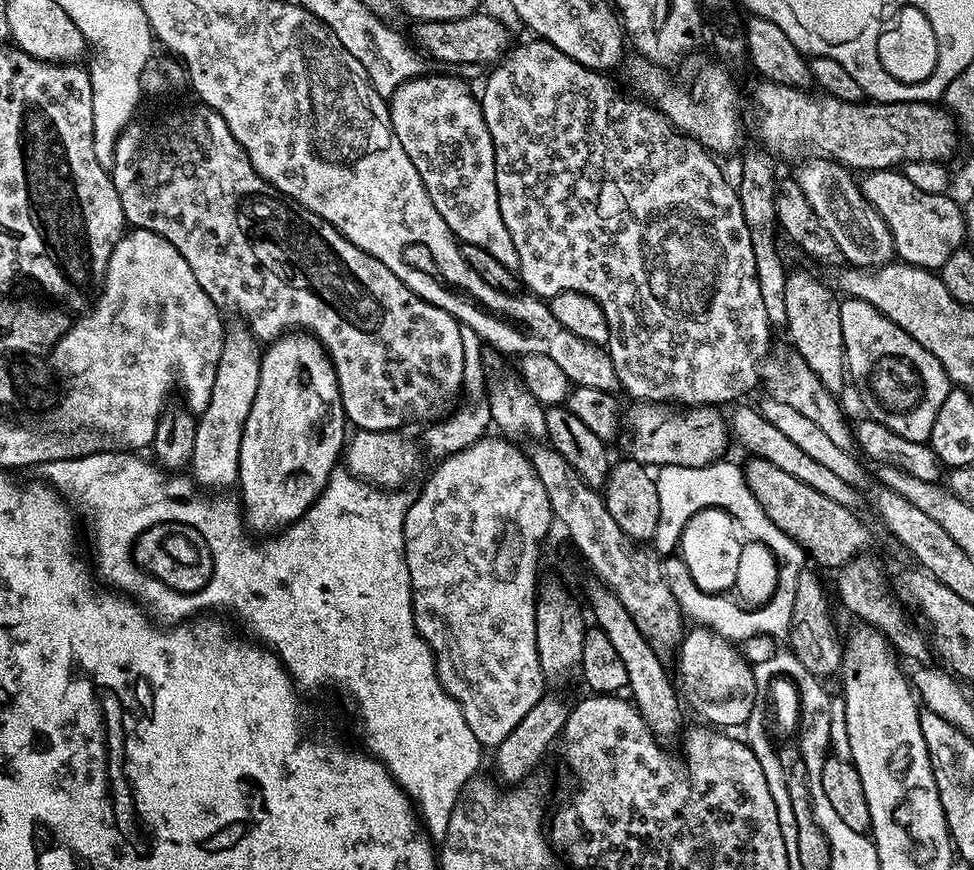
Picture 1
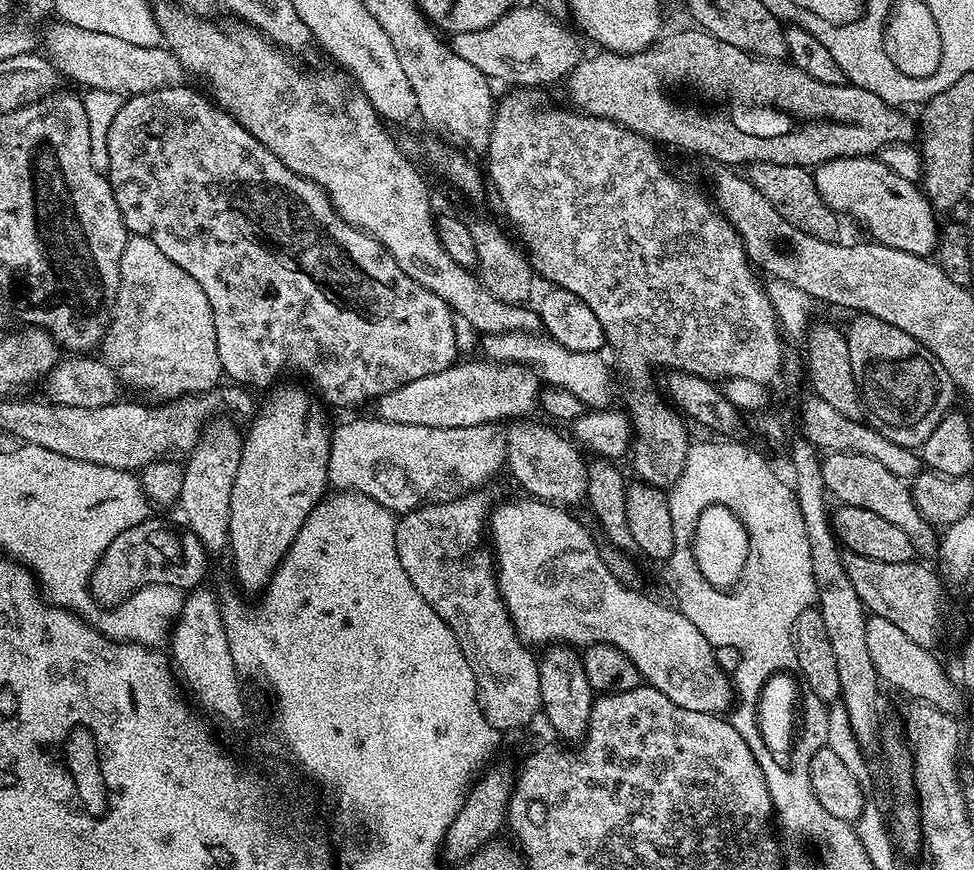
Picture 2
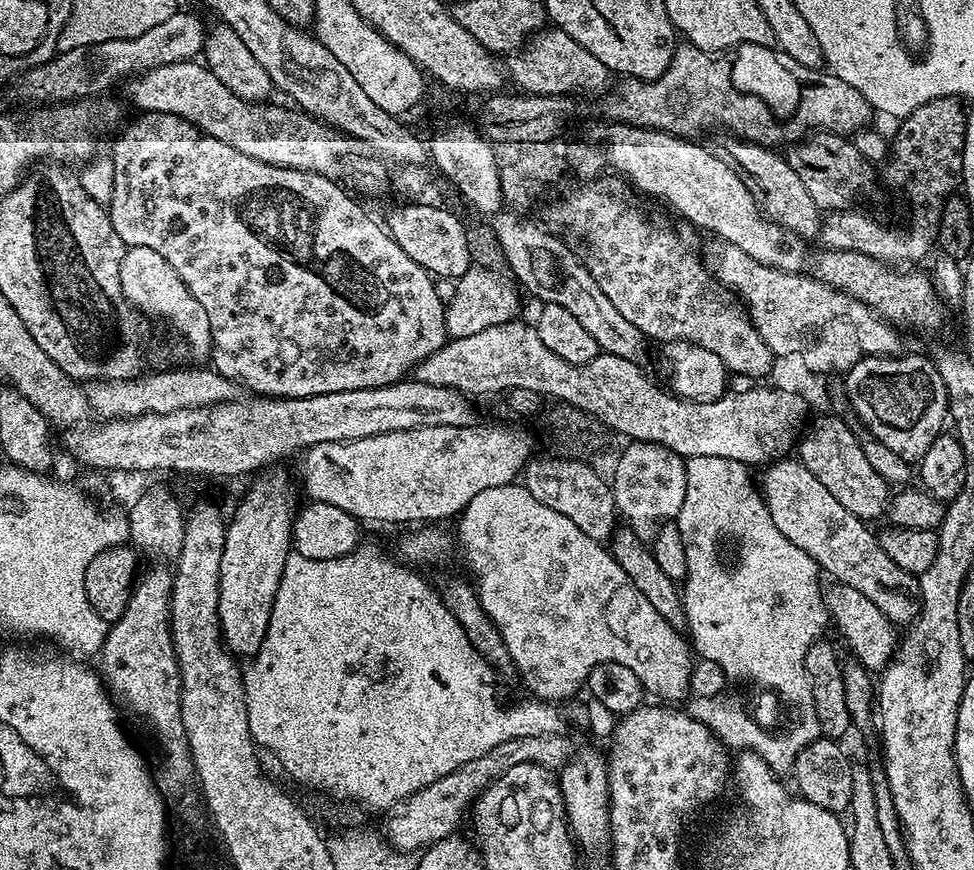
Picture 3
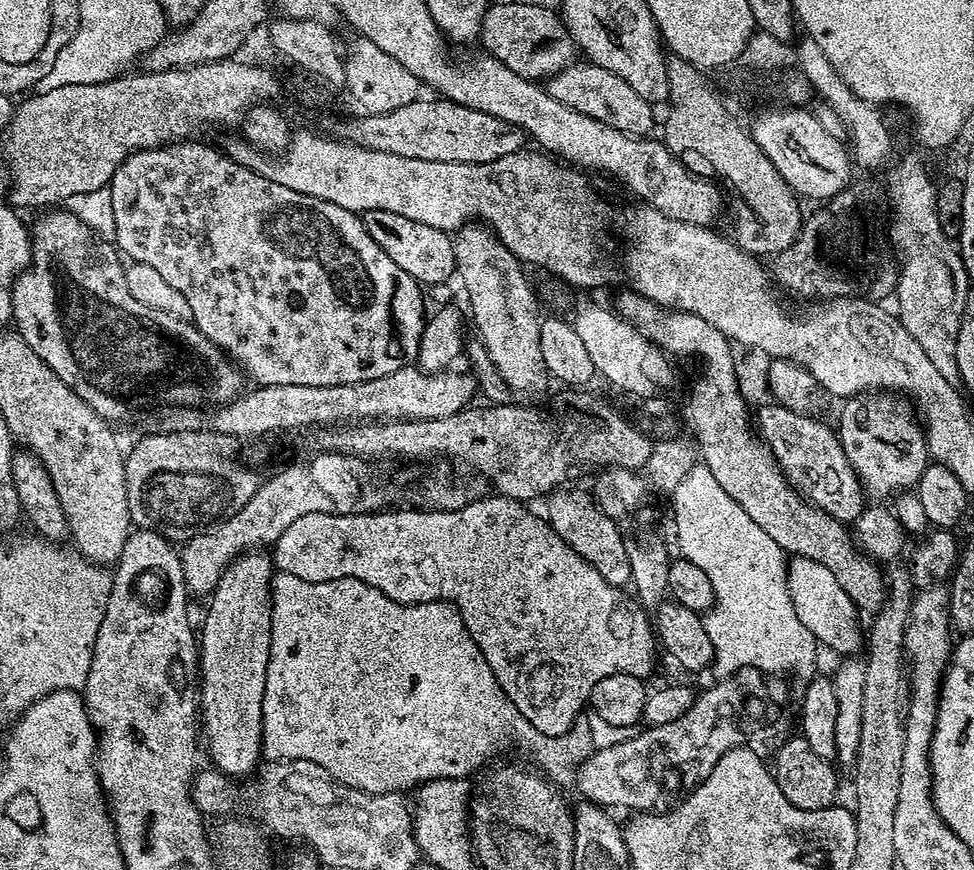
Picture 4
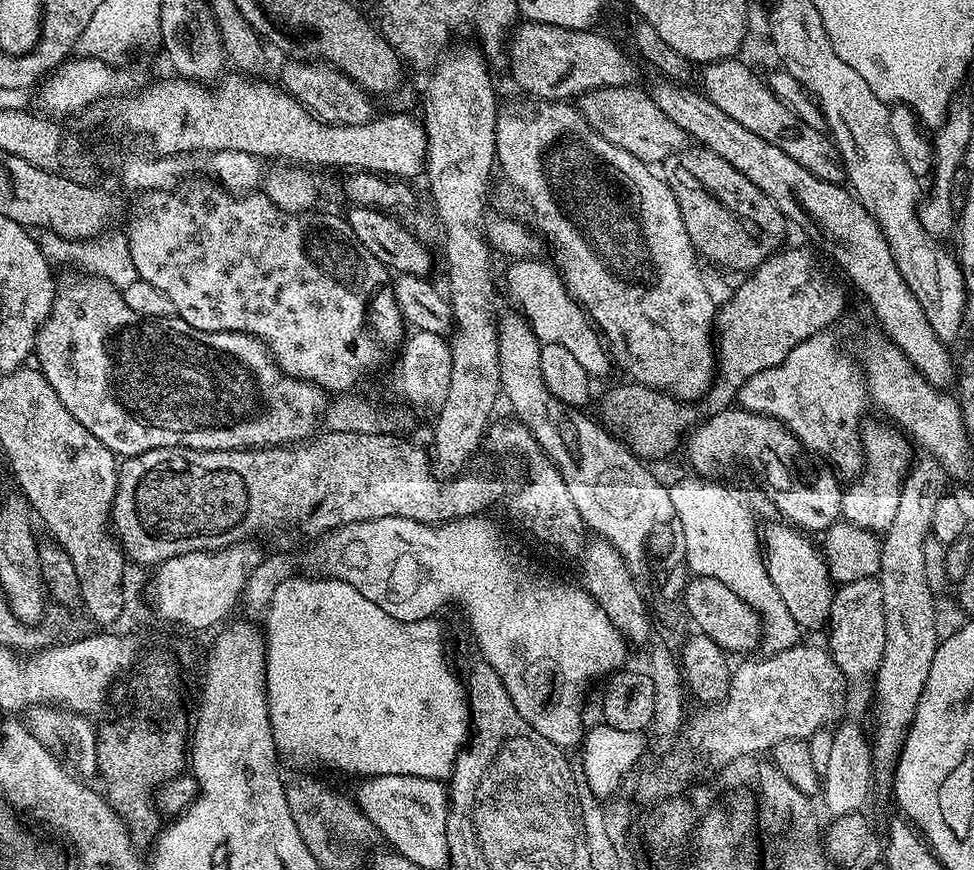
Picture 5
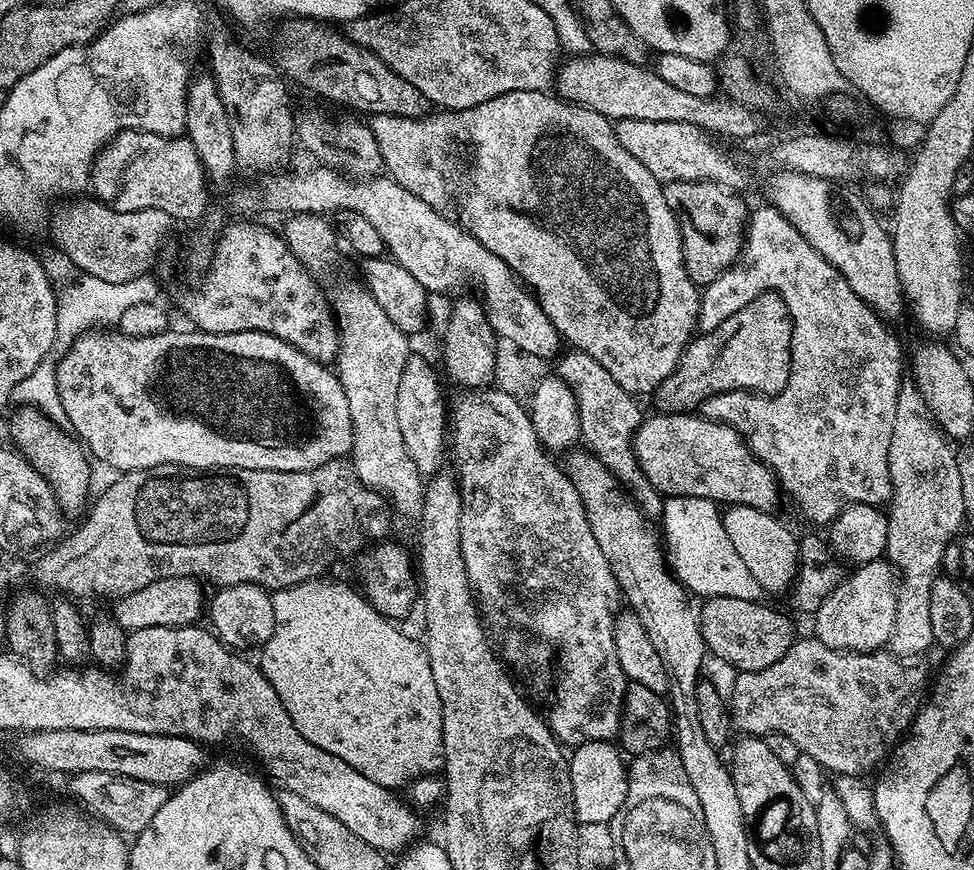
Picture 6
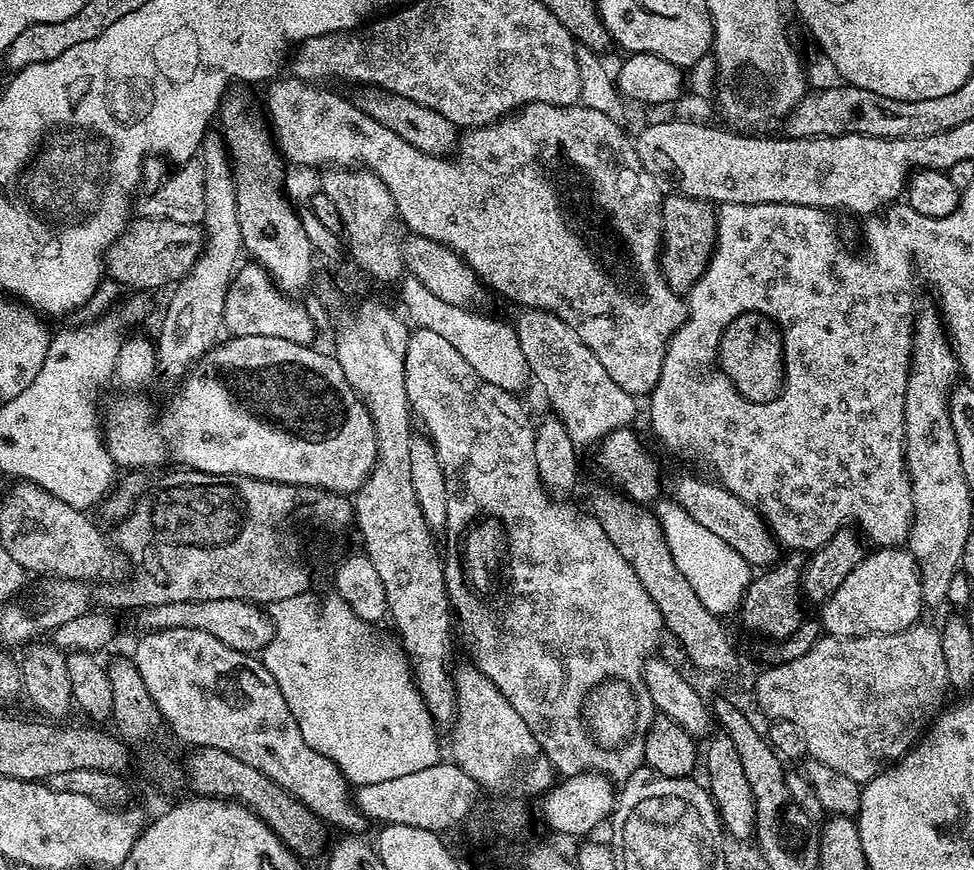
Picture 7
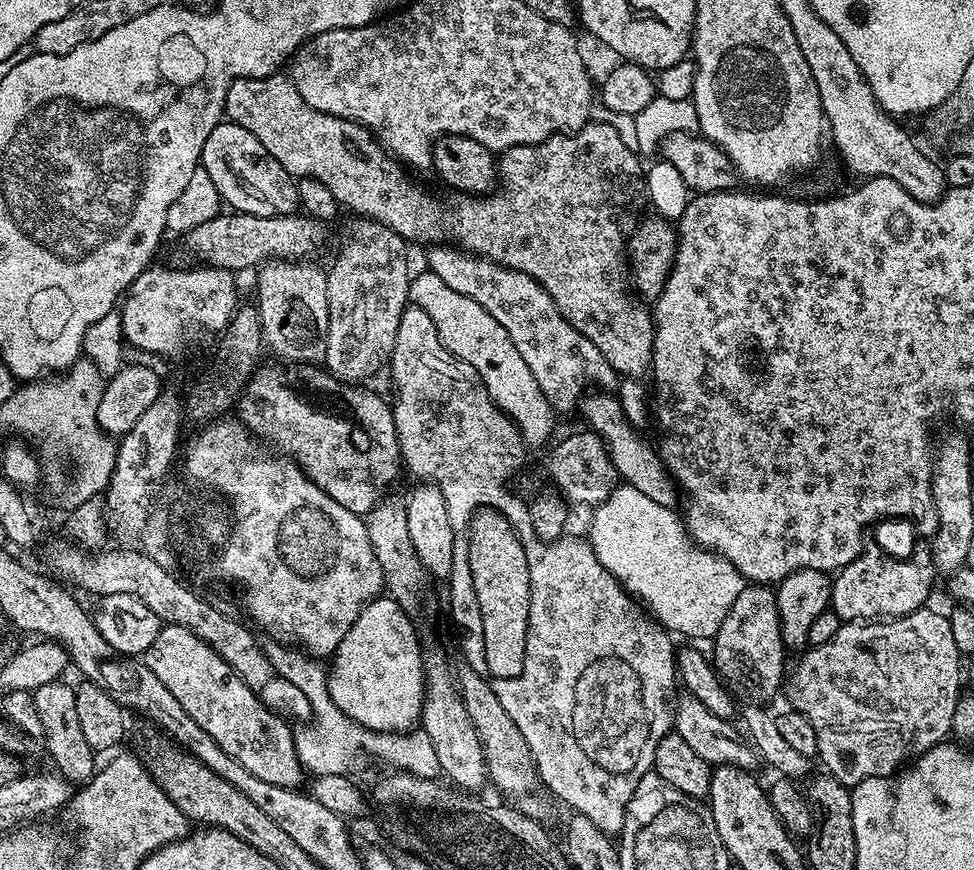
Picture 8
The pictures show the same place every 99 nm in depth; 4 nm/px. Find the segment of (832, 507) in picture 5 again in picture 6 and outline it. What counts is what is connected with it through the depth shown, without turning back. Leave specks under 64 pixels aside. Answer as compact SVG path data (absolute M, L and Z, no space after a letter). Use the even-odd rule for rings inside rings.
M669 412L667 414L652 414L652 417L641 419L640 429L632 439L632 453L636 456L637 465L642 473L643 479L656 489L657 493L669 496L697 496L707 500L716 501L720 506L731 506L733 504L745 504L751 508L761 508L763 512L772 512L775 504L782 500L782 489L772 470L764 465L760 459L748 448L748 444L739 436L734 429L725 424L719 424L717 420L708 420L702 414L693 414L690 412Z

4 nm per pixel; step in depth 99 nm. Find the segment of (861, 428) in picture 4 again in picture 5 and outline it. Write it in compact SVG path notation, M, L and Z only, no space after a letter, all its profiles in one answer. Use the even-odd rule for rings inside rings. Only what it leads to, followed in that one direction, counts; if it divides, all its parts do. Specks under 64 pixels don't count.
M876 424L869 432L867 429L863 433L864 471L859 478L849 483L852 484L849 488L847 485L840 511L841 517L847 523L875 534L888 532L898 515L898 498L902 498L904 478L914 460L914 448L908 437L895 427L884 424Z

